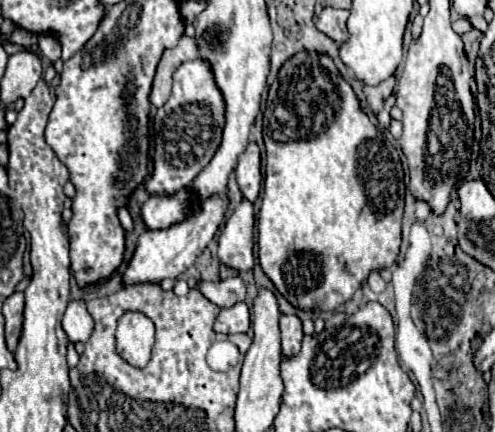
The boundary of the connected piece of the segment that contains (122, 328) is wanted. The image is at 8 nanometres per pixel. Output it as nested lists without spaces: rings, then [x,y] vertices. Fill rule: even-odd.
[[[134,310],[124,312],[118,320],[116,330],[116,352],[132,366],[144,368],[150,360],[150,350],[154,346],[154,322]]]

